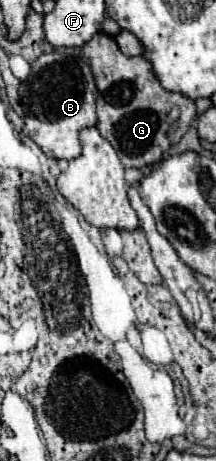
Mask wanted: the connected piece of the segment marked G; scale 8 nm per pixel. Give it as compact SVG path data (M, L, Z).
M107 33L93 37L83 49L83 57L95 75L99 89L97 97L97 115L99 115L99 133L113 145L125 169L143 167L155 161L161 161L163 153L175 145L191 127L191 121L197 119L195 101L183 93L165 91L153 73L151 63L143 57L127 57L117 47L115 39Z

